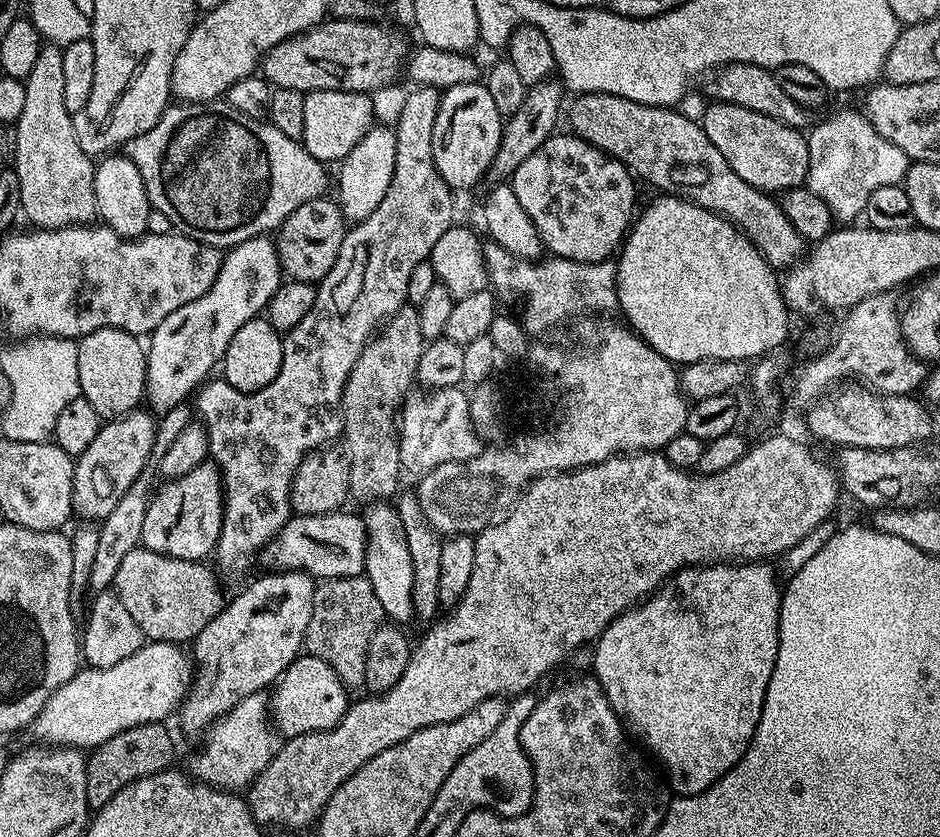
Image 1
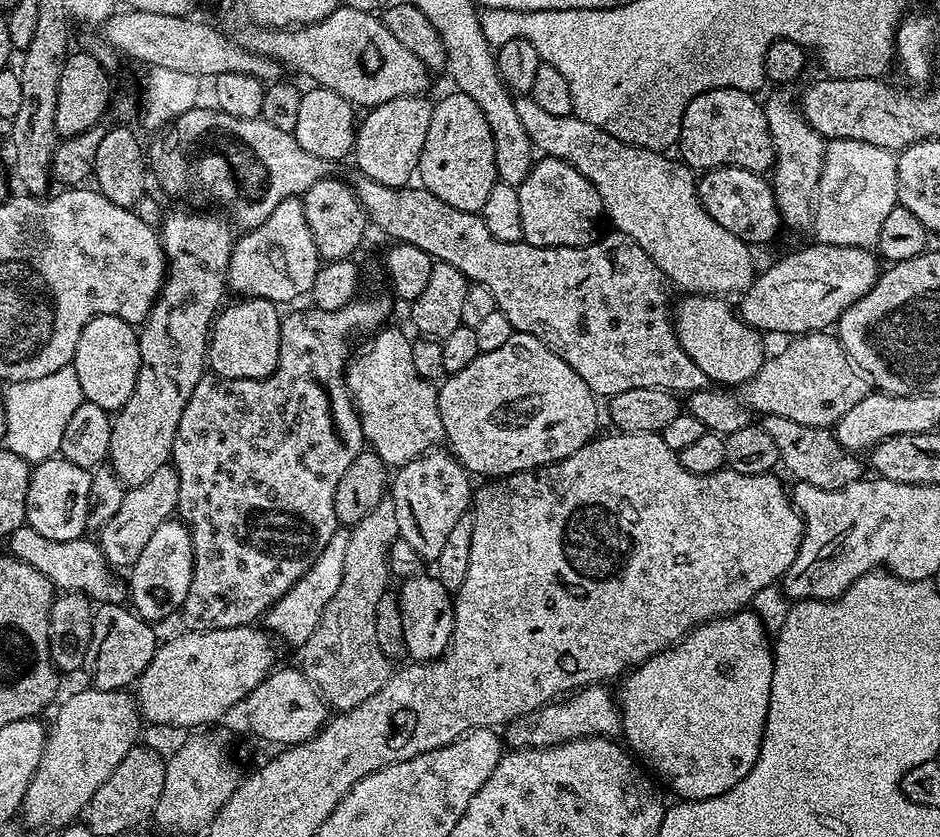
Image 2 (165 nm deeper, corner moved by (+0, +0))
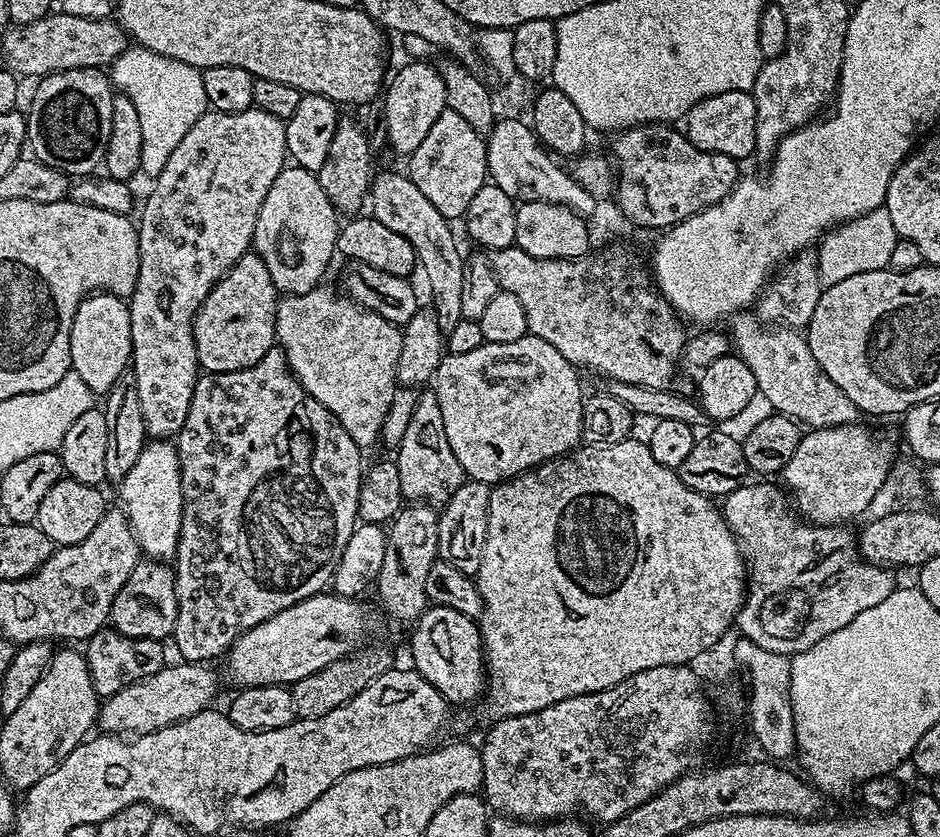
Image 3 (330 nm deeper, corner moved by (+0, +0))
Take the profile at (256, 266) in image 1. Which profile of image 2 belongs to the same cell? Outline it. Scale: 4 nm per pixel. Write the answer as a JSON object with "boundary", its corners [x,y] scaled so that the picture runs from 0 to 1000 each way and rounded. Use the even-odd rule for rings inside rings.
{"boundary":[[[307,237],[296,241],[291,256],[279,270],[261,276],[247,294],[243,319],[243,344],[256,355],[277,354],[295,366],[303,366],[318,354],[327,355],[343,314],[330,270],[326,265],[323,240]]]}

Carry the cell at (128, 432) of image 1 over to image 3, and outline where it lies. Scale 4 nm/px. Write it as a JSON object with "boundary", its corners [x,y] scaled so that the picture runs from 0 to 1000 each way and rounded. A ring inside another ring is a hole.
{"boundary":[[[274,128],[263,129],[256,134],[231,134],[221,131],[215,137],[206,151],[202,152],[198,162],[194,165],[185,178],[185,184],[178,190],[172,205],[164,213],[166,220],[162,231],[153,239],[153,250],[147,262],[147,289],[149,290],[149,317],[147,318],[147,337],[143,342],[140,352],[135,360],[136,374],[138,375],[138,404],[140,405],[140,429],[138,431],[138,447],[145,456],[147,478],[151,484],[151,504],[155,504],[155,514],[162,523],[183,523],[194,514],[198,504],[198,495],[202,495],[202,480],[206,471],[206,461],[215,441],[209,427],[206,413],[206,380],[215,366],[215,361],[228,346],[228,342],[244,323],[251,317],[253,308],[257,308],[269,295],[270,270],[274,265],[274,251],[279,251],[279,241],[283,241],[283,232],[287,232],[287,222],[291,222],[291,213],[304,198],[307,190],[306,176],[304,174],[303,145],[291,141],[291,136],[283,136],[283,131]]]}

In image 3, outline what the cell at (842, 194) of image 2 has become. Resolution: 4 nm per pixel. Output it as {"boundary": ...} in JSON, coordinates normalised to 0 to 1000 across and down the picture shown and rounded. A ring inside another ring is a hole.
{"boundary":[[[938,246],[914,258],[913,262],[890,269],[885,276],[877,280],[870,294],[869,320],[873,341],[889,341],[907,327],[944,319],[955,287],[956,282],[951,275],[947,256]]]}

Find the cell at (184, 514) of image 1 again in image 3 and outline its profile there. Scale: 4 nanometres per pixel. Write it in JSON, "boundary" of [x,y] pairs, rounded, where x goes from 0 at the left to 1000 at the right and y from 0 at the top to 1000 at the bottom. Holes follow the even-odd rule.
{"boundary":[[[161,667],[150,668],[149,673],[138,681],[138,691],[134,691],[134,700],[126,705],[126,714],[121,714],[118,749],[138,762],[160,762],[171,767],[178,766],[186,753],[186,741],[189,738],[189,714],[187,713],[187,686],[178,673]]]}

